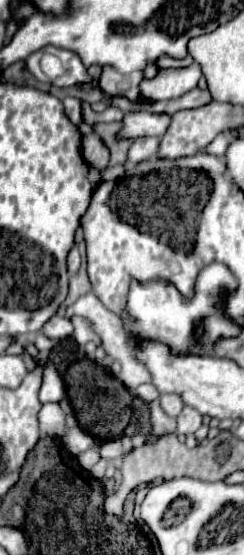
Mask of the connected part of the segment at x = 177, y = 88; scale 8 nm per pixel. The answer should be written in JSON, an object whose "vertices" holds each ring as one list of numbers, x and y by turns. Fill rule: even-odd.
{"vertices":[[191,63,189,67,179,69,159,69,153,79,141,81,141,97,163,101,163,99,175,99,181,97,185,91,191,91,197,87,197,81,202,77,201,67,197,63]]}

